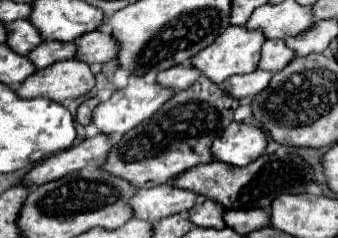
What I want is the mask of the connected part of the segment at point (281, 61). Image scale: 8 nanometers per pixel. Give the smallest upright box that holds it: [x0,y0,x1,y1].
[258,39,296,73]

